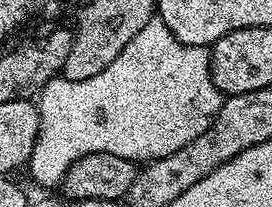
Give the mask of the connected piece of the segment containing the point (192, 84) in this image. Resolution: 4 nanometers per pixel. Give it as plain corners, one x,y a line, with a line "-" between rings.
154,18
130,38
126,50
122,50
102,74
81,80
57,78
40,89
40,129
26,172
42,187
48,188
44,190
52,190
55,184
57,187
63,181
72,163
86,154
118,154
118,158
133,162
161,160
166,154
174,154
174,150
182,150
182,146
198,138
200,132
205,132
216,121
224,102
225,97
218,86
214,86
210,74
209,49
178,42
167,26
159,18

